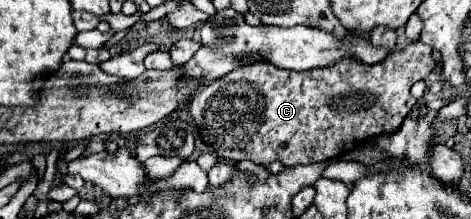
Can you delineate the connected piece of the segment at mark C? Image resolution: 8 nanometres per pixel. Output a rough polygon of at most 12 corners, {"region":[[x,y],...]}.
{"region":[[424,43],[242,65],[190,103],[230,161],[308,165],[394,133]]}

